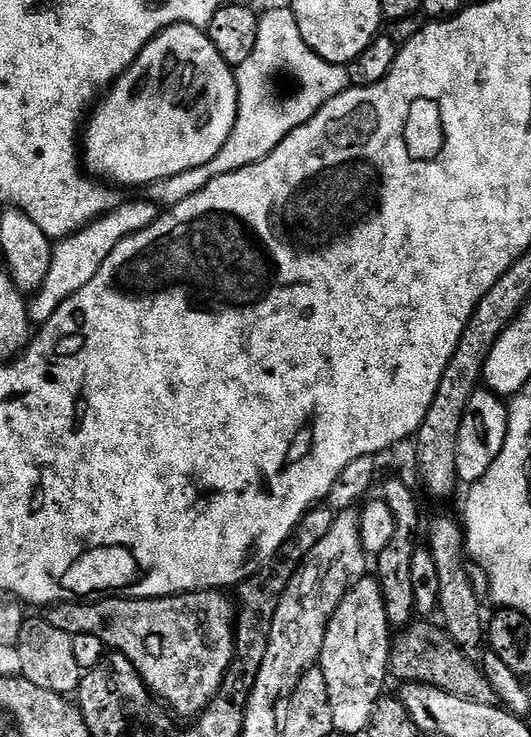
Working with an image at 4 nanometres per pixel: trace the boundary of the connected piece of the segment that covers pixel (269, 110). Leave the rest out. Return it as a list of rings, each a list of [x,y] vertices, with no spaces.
[[[284,6],[281,12],[263,13],[259,21],[257,46],[252,58],[242,67],[236,125],[226,146],[206,166],[186,170],[174,178],[159,180],[151,185],[150,199],[153,204],[171,206],[186,202],[186,198],[198,194],[198,190],[206,187],[216,176],[230,174],[265,160],[293,130],[310,122],[310,118],[314,118],[314,114],[318,114],[326,102],[348,91],[349,69],[343,64],[326,62],[314,54],[310,46],[306,46],[306,38],[302,38],[302,30],[298,30],[296,15],[291,7]]]

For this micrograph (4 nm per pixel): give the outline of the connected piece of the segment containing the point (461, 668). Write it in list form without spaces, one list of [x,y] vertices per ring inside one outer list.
[[[413,622],[403,629],[404,632],[395,637],[392,653],[390,672],[393,677],[400,679],[400,682],[410,684],[428,684],[438,690],[446,690],[446,694],[454,694],[458,698],[466,698],[470,702],[485,703],[489,699],[490,689],[488,679],[485,673],[478,667],[477,661],[472,661],[465,649],[459,648],[458,645],[448,635],[443,627],[428,624],[432,622]]]

